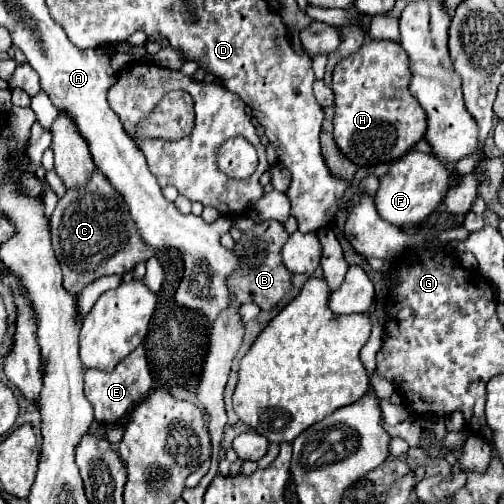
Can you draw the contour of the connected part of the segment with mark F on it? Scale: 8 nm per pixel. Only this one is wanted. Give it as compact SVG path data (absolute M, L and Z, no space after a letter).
M410 150L408 154L398 158L384 176L380 176L380 188L374 196L376 210L384 220L388 220L394 226L404 226L408 222L414 224L424 222L442 204L444 190L448 188L448 180L450 180L450 172L440 160L436 160L432 154Z

